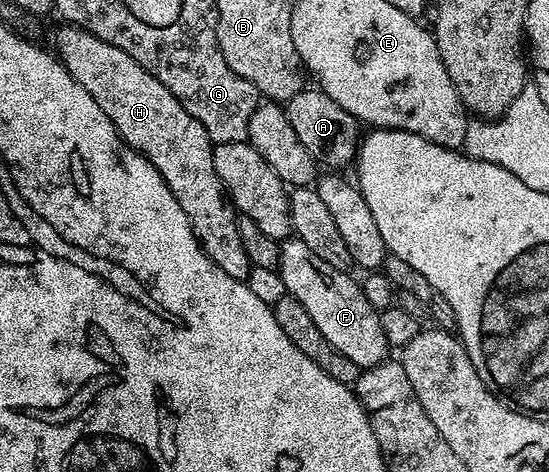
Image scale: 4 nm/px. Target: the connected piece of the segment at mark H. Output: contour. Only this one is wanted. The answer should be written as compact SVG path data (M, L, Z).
M61 24L54 36L56 57L91 92L95 104L107 112L115 124L122 142L137 150L163 176L167 188L179 200L179 208L187 212L187 220L199 240L205 255L227 276L246 281L250 272L249 257L239 240L239 217L229 200L225 185L219 180L213 163L214 142L209 133L183 108L183 104L151 72L147 72L123 48L115 48L99 36L82 30L80 26Z

